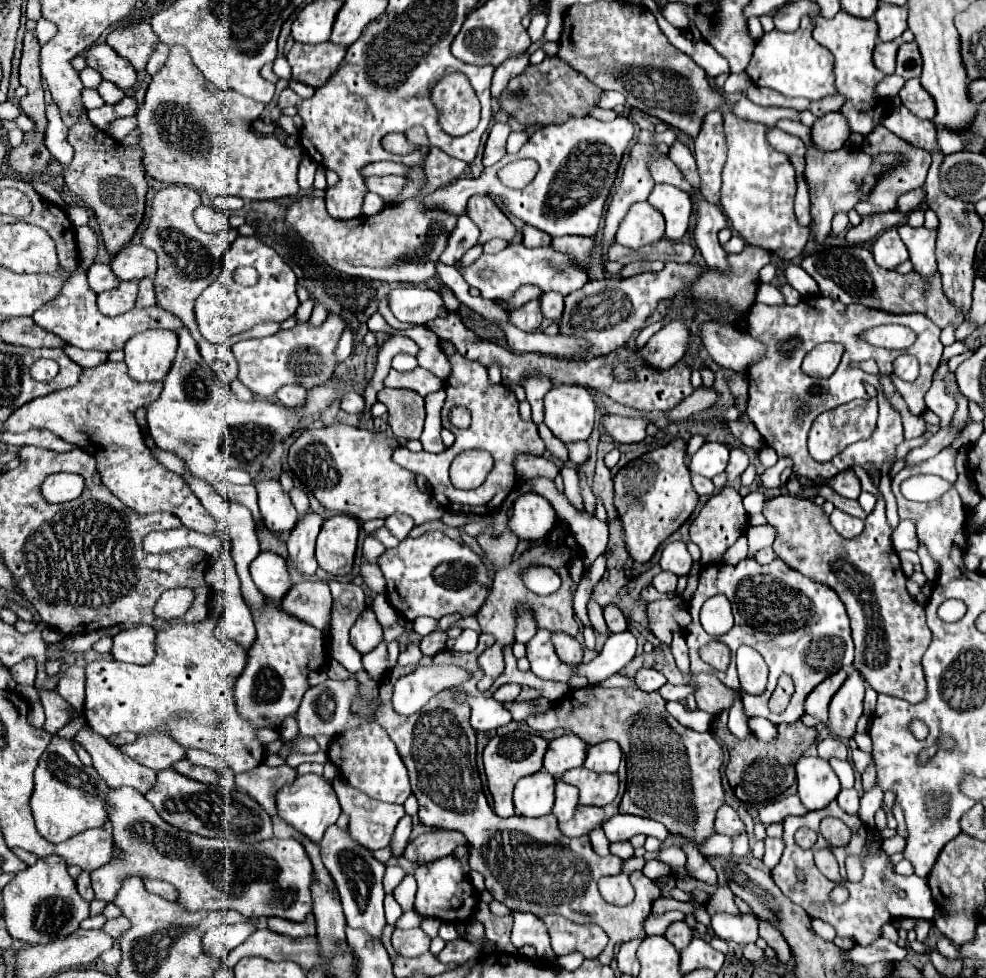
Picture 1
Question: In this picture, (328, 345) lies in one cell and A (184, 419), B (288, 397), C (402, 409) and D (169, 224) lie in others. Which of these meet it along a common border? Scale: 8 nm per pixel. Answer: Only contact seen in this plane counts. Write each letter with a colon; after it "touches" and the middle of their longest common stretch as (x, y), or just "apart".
A: touches (321, 383)
B: touches (292, 383)
C: apart
D: touches (238, 369)

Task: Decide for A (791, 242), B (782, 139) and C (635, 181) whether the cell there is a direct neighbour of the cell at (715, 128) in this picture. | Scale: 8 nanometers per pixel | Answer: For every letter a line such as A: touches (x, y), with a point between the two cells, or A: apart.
A: touches (726, 157)
B: apart
C: apart

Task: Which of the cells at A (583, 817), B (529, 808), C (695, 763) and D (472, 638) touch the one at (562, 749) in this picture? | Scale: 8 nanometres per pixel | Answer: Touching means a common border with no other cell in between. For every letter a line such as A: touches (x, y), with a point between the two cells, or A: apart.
A: apart
B: touches (549, 773)
C: touches (579, 737)
D: apart

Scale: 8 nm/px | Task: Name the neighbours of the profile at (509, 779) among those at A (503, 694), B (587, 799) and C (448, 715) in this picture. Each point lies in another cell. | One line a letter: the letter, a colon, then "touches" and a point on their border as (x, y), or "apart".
A: apart
B: apart
C: touches (499, 815)

